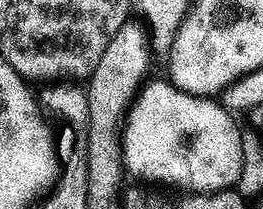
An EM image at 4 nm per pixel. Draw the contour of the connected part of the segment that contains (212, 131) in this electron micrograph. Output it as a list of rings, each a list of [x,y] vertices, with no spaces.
[[[147,80],[126,112],[122,126],[122,163],[127,174],[175,185],[175,190],[190,193],[219,193],[238,184],[241,171],[241,139],[243,130],[234,122],[235,114],[225,105],[208,97],[193,97],[177,89],[169,80]]]

